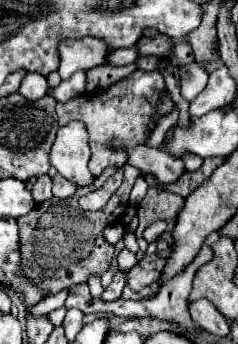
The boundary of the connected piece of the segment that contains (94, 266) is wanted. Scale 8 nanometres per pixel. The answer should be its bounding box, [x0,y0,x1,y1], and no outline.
[19,163,141,295]

